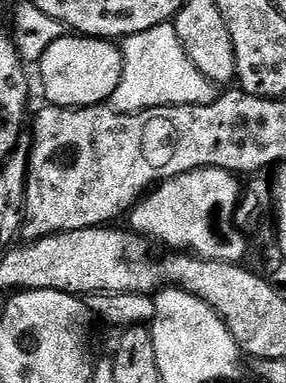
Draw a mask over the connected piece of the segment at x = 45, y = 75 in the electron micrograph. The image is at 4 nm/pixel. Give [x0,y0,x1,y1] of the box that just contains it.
[39,34,123,108]

